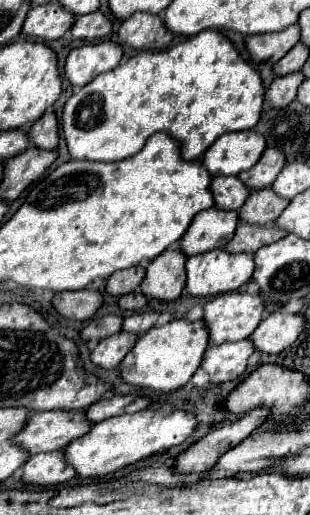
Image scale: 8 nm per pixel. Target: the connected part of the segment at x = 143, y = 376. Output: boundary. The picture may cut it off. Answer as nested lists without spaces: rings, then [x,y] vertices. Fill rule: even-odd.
[[[174,319],[162,327],[152,327],[150,331],[140,335],[136,347],[124,357],[120,373],[124,381],[136,387],[148,387],[158,389],[162,393],[172,393],[190,381],[190,377],[200,367],[206,349],[208,349],[208,327],[202,319],[198,321]]]

